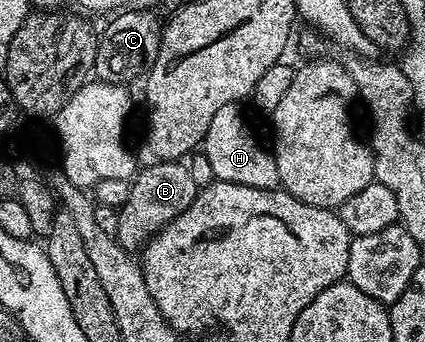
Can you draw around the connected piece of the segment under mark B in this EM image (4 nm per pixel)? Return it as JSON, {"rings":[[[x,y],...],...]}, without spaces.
{"rings":[[[177,160],[155,162],[152,168],[144,172],[142,169],[130,181],[129,198],[125,198],[117,210],[119,217],[114,237],[120,246],[128,250],[142,249],[148,240],[153,239],[166,224],[177,219],[192,204],[195,195],[201,191],[201,184],[195,181],[194,174],[185,165]]]}

